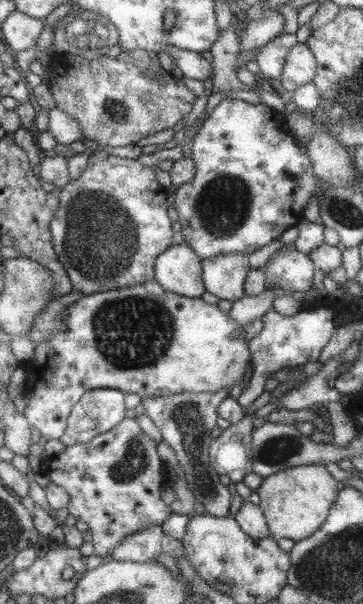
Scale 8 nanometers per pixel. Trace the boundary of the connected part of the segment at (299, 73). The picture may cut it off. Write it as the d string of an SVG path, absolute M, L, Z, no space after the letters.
M296 42L286 54L279 77L280 83L286 91L292 93L294 89L311 82L316 68L316 61L310 49L305 43Z

